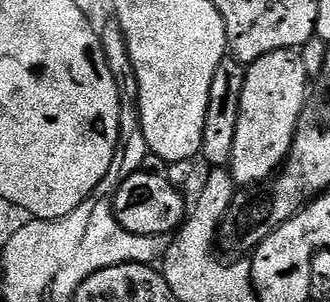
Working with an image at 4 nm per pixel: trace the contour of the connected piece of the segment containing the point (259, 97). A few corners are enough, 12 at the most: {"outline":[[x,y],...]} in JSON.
{"outline":[[301,55],[246,68],[228,165],[261,185],[285,164],[308,103]]}

